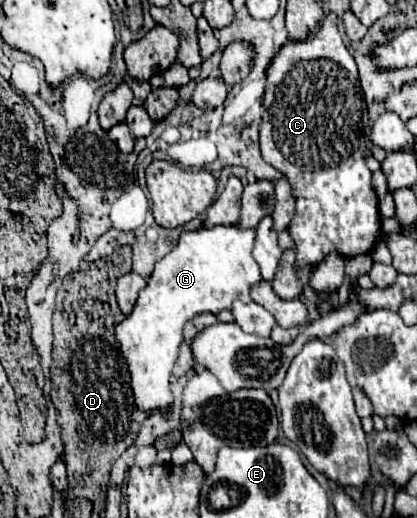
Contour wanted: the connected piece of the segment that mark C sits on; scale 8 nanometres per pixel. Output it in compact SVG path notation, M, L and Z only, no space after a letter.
M334 16L324 20L320 32L308 40L288 40L272 58L266 70L266 92L262 102L260 150L262 158L280 170L296 196L296 214L288 226L296 242L296 266L316 266L328 252L356 256L370 252L380 236L378 200L372 190L372 172L366 166L364 128L368 126L368 110L358 80L358 68L346 50Z

